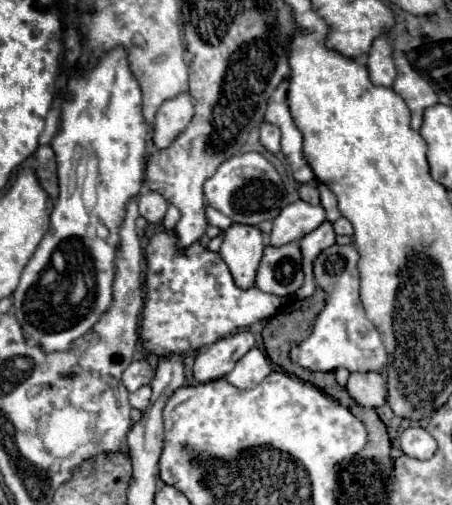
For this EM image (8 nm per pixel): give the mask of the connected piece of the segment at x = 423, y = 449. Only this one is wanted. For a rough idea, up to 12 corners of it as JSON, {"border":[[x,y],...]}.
{"border":[[422,429],[402,433],[402,451],[408,457],[430,459],[436,439]]}

